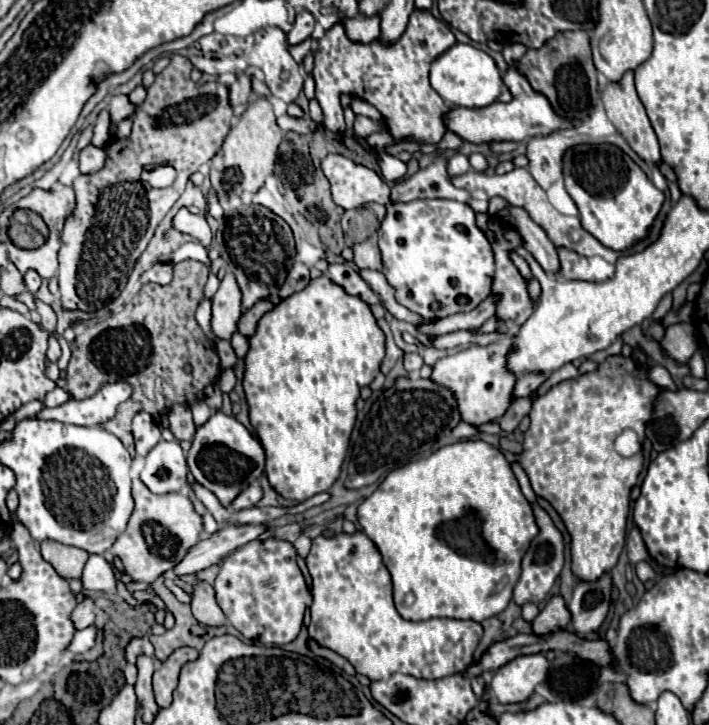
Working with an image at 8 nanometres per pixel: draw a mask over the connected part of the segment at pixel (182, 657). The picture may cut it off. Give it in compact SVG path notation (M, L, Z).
M180 647L154 673L154 697L156 697L156 703L158 703L160 709L168 707L172 703L172 693L174 693L174 689L178 685L178 675L180 675L182 665L188 663L188 661L196 661L196 659L198 659L196 649Z

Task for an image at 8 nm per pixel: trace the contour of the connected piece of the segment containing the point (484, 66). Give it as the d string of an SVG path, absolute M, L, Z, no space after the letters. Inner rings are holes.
M456 43L454 47L450 47L446 53L442 53L440 57L432 61L430 85L448 105L480 109L480 107L492 105L498 99L504 83L502 83L502 77L498 73L494 59L488 53L472 45Z

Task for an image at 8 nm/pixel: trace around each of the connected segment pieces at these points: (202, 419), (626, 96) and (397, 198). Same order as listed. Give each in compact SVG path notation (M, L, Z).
M194 403L194 407L192 407L192 415L194 415L194 425L196 427L202 427L208 419L210 419L210 415L212 415L212 411L210 411L210 407L206 405L206 403Z
M628 71L624 77L622 77L622 83L608 83L604 93L602 93L602 103L606 107L606 115L608 119L612 121L612 125L620 131L620 135L626 139L626 143L638 153L640 159L644 159L646 163L658 167L662 163L662 155L660 155L660 145L658 145L658 139L656 139L656 133L650 125L650 119L636 95L636 89L634 89L634 73Z
M436 159L430 167L420 169L412 177L398 181L390 189L392 203L406 203L406 201L414 201L414 199L436 199L436 197L464 201L464 203L470 203L470 207L476 213L488 213L486 201L470 199L470 195L464 189L458 189L450 183L444 159Z

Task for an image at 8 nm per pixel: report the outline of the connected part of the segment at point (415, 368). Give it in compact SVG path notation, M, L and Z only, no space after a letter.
M406 353L404 355L404 367L408 373L418 373L422 367L422 357L418 353Z

